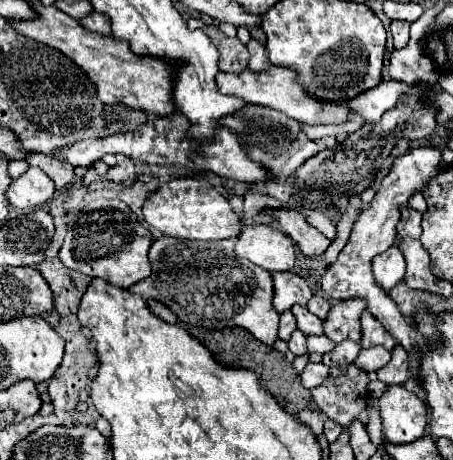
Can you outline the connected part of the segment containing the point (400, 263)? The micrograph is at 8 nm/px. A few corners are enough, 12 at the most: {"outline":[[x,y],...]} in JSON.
{"outline":[[389,247],[373,259],[373,275],[383,291],[405,277],[399,247]]}

